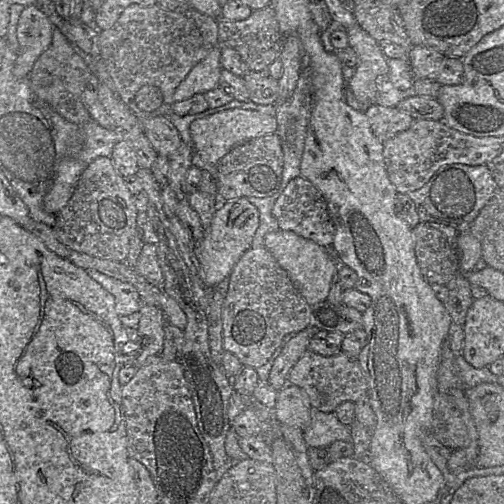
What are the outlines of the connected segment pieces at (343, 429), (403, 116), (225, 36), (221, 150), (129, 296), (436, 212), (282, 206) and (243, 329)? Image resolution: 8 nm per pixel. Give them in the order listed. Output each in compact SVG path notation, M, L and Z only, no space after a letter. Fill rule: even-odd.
M311 407L309 426L303 432L308 447L328 448L337 440L352 441L351 425L343 425L334 412L324 413Z
M377 103L364 112L369 119L373 133L382 143L407 130L415 121L411 114L399 107L386 107Z
M271 5L253 10L248 18L241 21L218 20L219 45L234 48L252 71L267 70L275 59L280 58L284 38Z
M231 108L197 119L190 125L192 145L205 162L217 164L235 146L248 140L275 133L276 116L253 109Z
M85 269L115 298L115 309L119 316L127 316L140 311L142 300L137 289L130 283L123 282L96 269Z
M456 163L440 167L425 185L407 195L414 202L421 222L446 224L462 232L469 230L470 224L492 197L496 187L488 165Z
M297 176L289 182L276 200L272 214L276 218L280 229L293 231L318 245L331 247L332 249L335 226L327 202L321 191L303 176Z
M265 247L249 248L233 267L223 304L223 349L233 353L244 366L255 369L264 365L280 345L283 337L309 326L312 308L294 286L288 273Z

